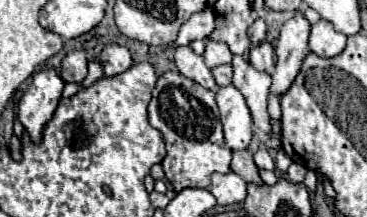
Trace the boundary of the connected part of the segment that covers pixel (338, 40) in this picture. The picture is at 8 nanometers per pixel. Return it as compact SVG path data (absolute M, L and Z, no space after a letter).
M321 19L313 25L311 37L309 37L309 47L315 55L319 57L335 57L345 49L347 37L339 31L335 31L333 23L327 19Z

